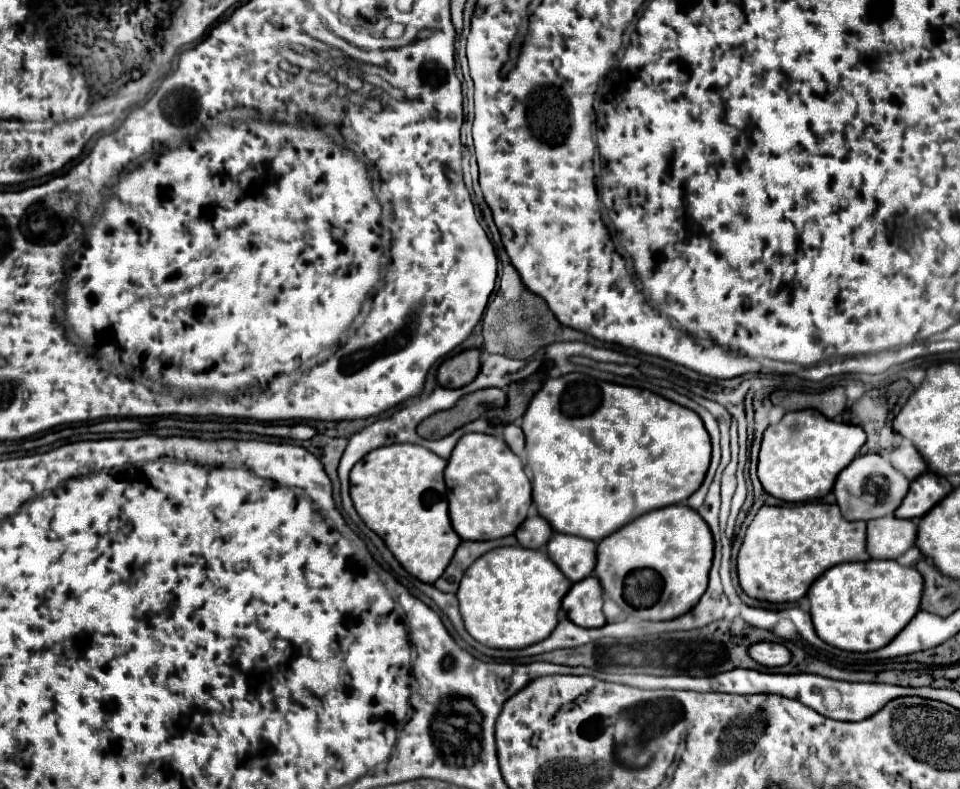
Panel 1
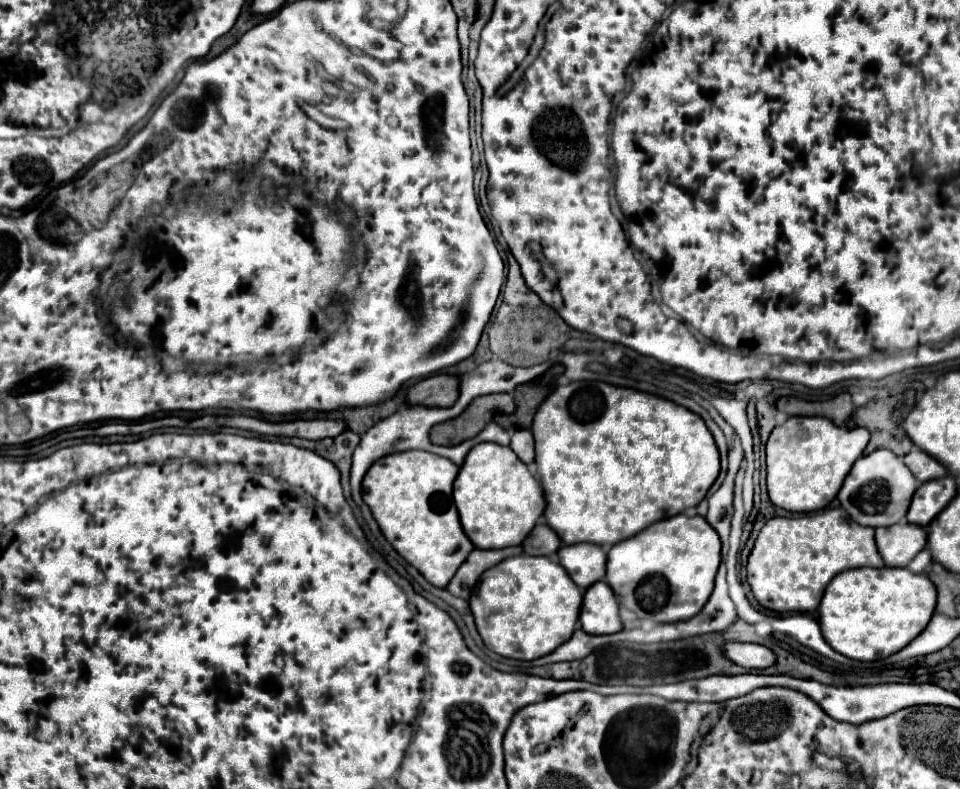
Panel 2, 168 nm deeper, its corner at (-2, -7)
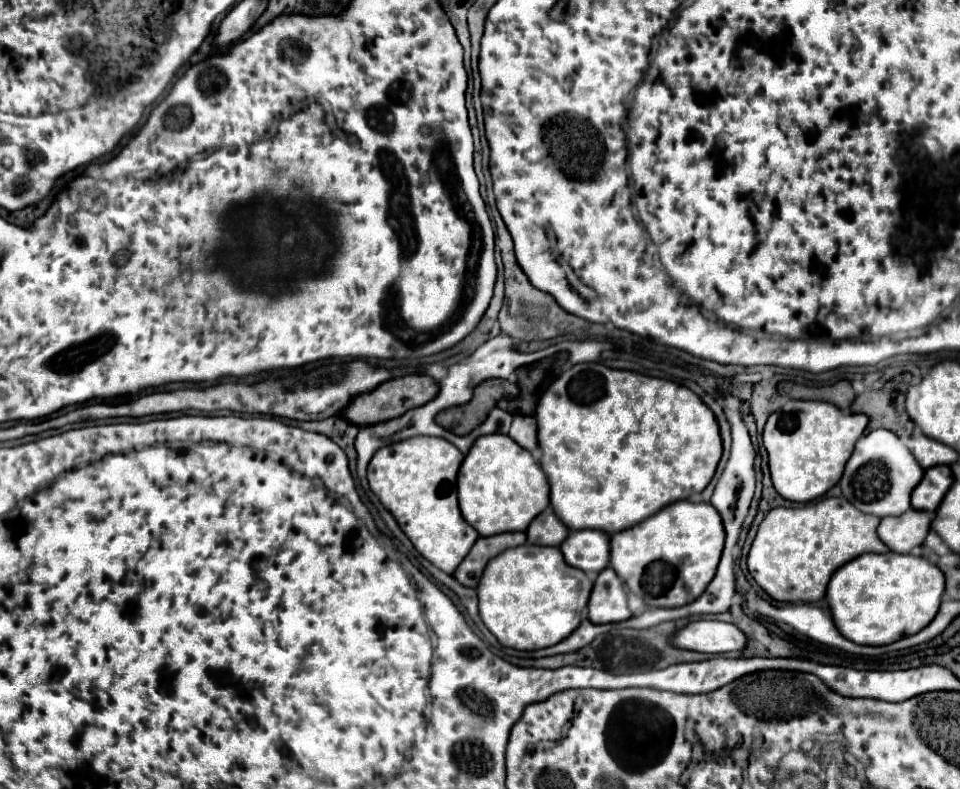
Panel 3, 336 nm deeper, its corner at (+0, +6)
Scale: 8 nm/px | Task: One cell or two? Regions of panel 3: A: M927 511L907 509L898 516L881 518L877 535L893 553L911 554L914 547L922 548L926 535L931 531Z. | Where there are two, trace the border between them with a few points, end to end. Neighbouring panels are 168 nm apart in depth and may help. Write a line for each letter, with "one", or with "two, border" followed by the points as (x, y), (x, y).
A: one

